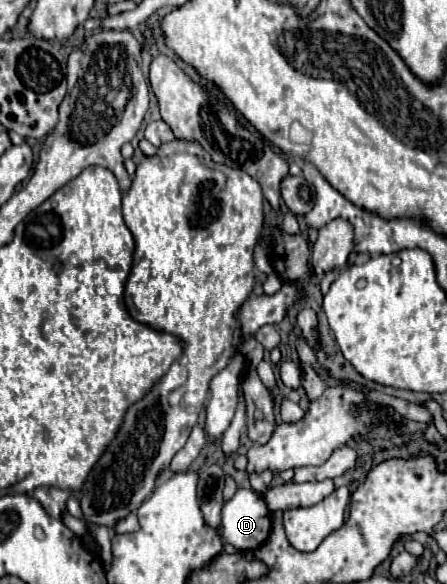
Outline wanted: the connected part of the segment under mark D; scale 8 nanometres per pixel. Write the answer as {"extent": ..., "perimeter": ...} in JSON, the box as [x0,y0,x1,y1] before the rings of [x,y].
{"extent":[222,490,272,552],"perimeter":[[[236,490],[222,508],[222,536],[238,552],[256,550],[270,534],[272,518],[262,494]]]}

